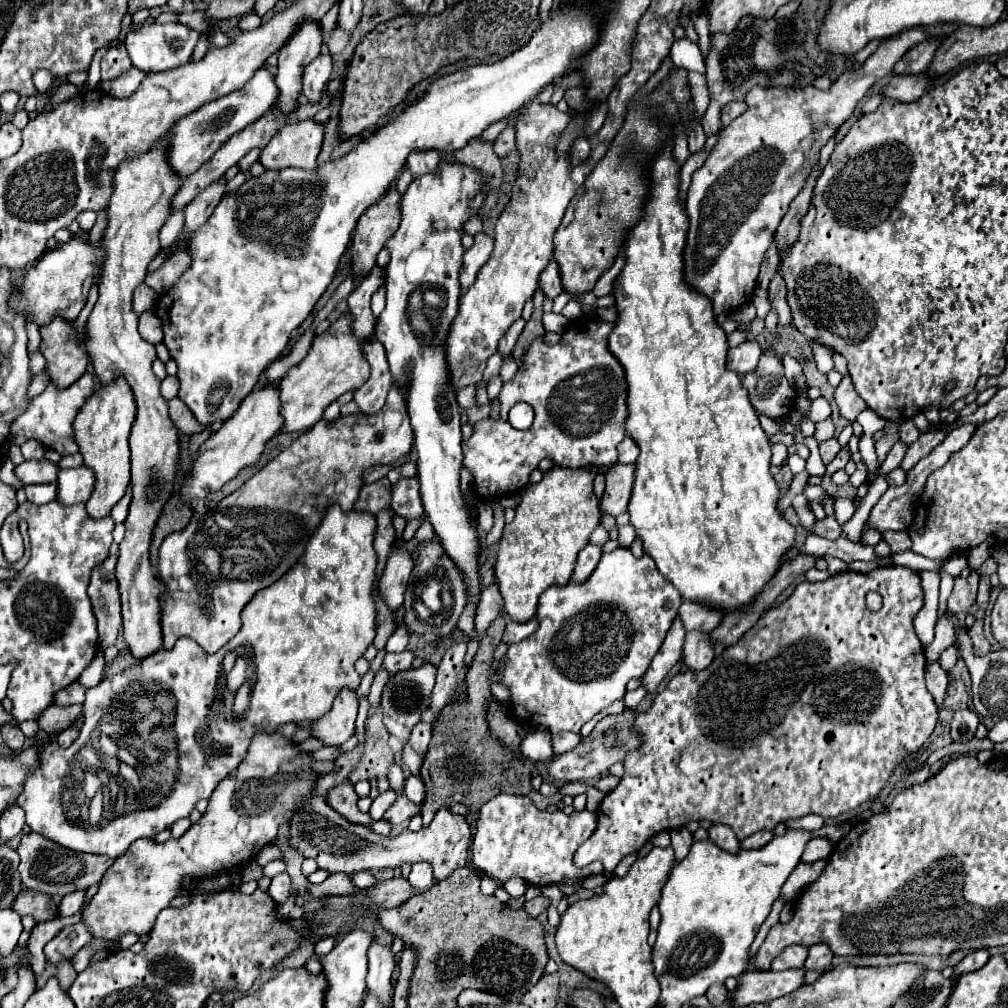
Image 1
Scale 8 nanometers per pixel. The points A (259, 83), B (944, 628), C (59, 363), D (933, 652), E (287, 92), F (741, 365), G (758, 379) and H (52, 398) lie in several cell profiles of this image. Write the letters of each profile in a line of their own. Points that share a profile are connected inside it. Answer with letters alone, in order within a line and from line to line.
A
B D
C
E
F
G
H

